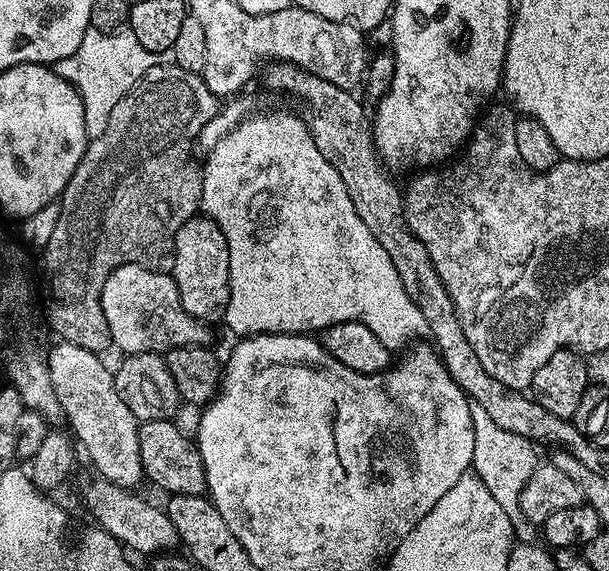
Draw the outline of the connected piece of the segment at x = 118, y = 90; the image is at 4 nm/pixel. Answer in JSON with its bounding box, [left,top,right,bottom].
[55,30,154,137]

